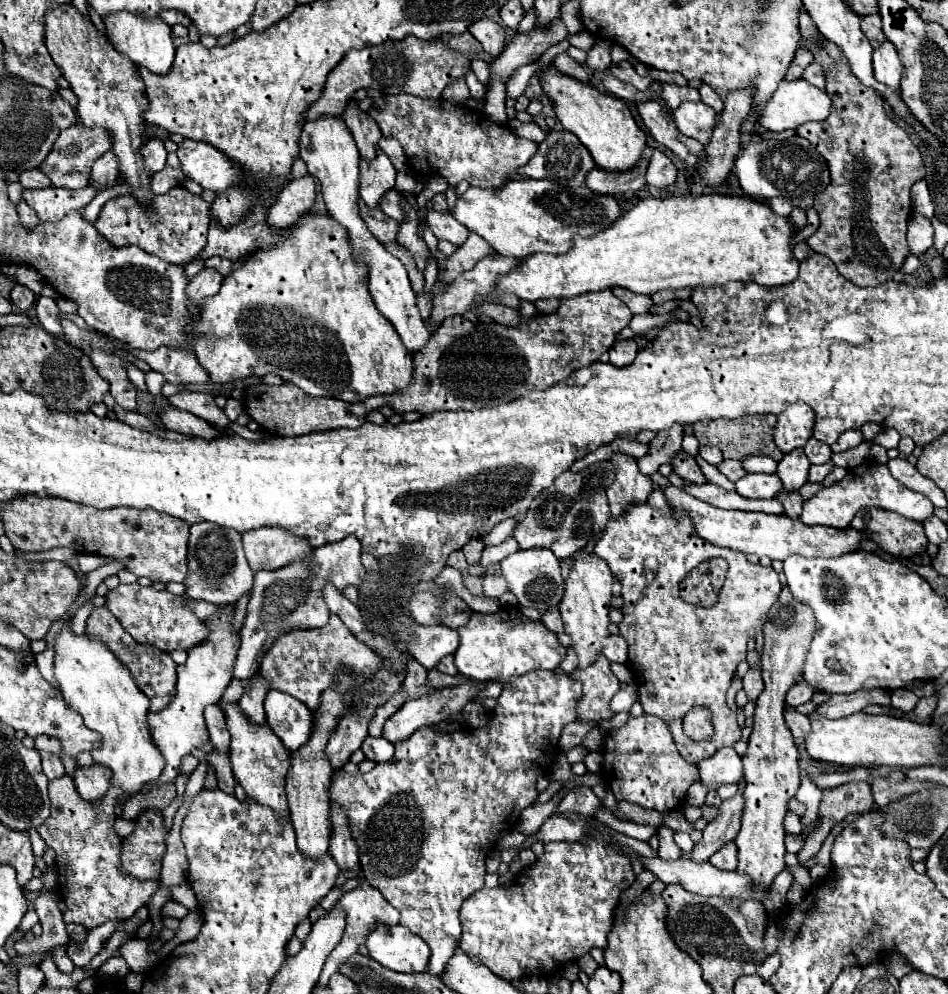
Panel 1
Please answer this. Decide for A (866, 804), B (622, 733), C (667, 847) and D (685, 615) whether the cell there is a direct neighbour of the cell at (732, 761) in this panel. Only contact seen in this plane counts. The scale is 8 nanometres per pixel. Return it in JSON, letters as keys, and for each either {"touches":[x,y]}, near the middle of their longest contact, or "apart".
{"A":"apart","B":{"touches":[698,772]},"C":"apart","D":{"touches":[714,753]}}

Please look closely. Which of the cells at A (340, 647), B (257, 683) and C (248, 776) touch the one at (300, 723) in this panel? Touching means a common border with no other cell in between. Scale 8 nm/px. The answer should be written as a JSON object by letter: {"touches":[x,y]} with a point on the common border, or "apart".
{"A":{"touches":[293,697]},"B":{"touches":[264,707]},"C":{"touches":[277,736]}}

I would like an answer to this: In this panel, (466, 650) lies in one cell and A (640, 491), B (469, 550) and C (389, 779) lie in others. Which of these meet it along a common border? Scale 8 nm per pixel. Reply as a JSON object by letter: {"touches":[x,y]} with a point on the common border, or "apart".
{"A":"apart","B":"apart","C":{"touches":[530,671]}}

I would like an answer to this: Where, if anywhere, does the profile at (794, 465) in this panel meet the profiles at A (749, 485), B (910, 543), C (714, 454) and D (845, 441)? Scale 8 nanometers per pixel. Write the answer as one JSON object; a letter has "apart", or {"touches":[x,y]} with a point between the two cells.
{"A":{"touches":[780,479]},"B":"apart","C":"apart","D":"apart"}

